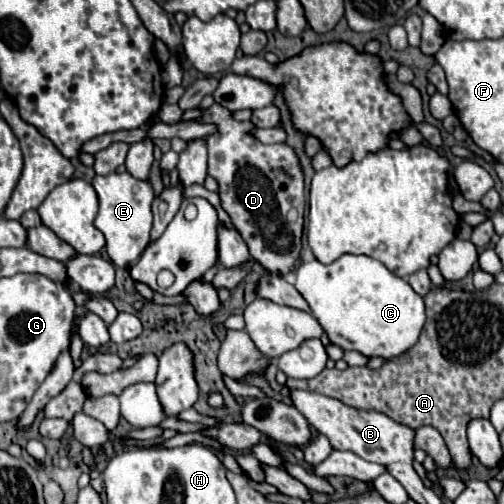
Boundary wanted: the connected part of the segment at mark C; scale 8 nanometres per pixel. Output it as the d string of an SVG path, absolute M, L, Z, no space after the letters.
M344 254L328 266L318 260L300 264L294 286L308 302L312 316L320 322L330 342L342 350L360 352L366 358L380 356L392 360L400 356L418 342L426 322L424 300L412 286L394 276L382 262L362 254Z

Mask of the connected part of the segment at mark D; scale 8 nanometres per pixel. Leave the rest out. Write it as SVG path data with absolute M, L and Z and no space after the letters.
M214 104L204 110L204 122L214 122L218 132L214 136L206 136L208 140L208 174L214 176L220 184L220 200L222 208L228 212L234 228L240 232L246 242L250 256L260 262L268 272L286 276L294 272L300 264L302 250L302 230L304 230L304 176L298 166L298 158L294 150L286 144L260 144L250 136L254 128L252 122L236 122L230 116L230 110Z

